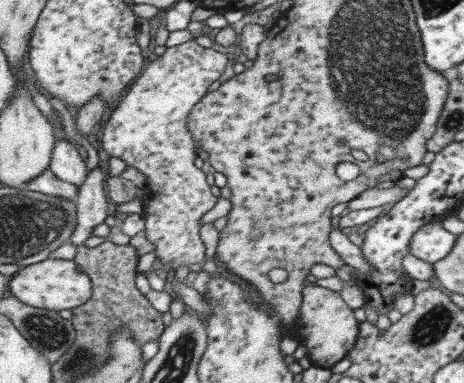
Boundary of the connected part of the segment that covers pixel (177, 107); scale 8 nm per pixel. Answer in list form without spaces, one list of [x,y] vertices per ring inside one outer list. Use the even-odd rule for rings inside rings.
[[[190,22],[186,29],[191,32],[191,39],[165,48],[164,52],[149,62],[143,71],[130,83],[125,95],[117,107],[109,114],[107,122],[101,130],[100,145],[108,156],[115,156],[127,166],[133,166],[145,176],[149,192],[145,194],[143,202],[143,218],[145,238],[155,245],[154,252],[161,264],[169,264],[175,270],[180,265],[205,262],[204,244],[201,242],[199,220],[213,208],[217,196],[211,194],[211,187],[205,181],[205,171],[193,164],[197,152],[193,144],[193,137],[187,129],[187,116],[193,104],[199,102],[207,87],[218,80],[227,64],[227,56],[213,49],[204,48],[195,43],[195,38],[203,34],[205,22]]]

